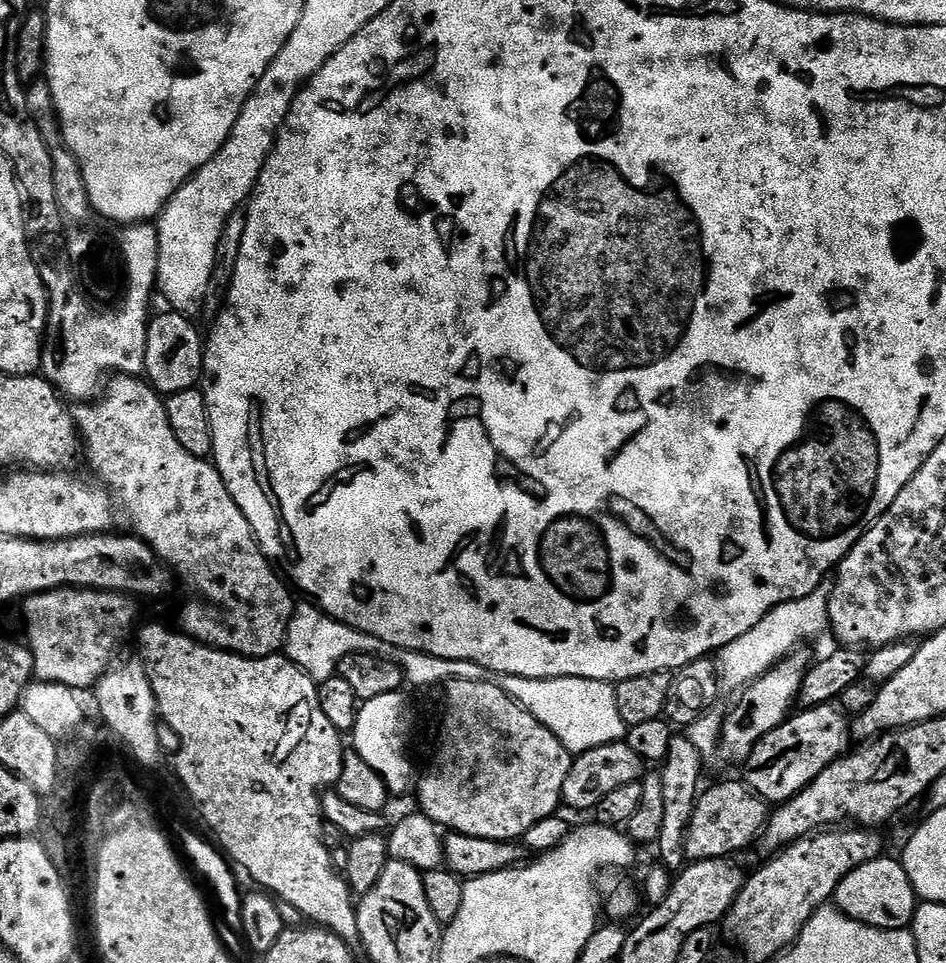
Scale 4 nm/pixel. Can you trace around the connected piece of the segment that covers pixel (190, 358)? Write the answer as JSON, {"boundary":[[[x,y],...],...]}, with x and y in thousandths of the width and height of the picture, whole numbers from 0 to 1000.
{"boundary":[[[177,322],[170,328],[162,327],[156,334],[154,351],[154,394],[166,407],[174,412],[185,407],[201,405],[212,398],[216,388],[216,359],[214,345],[202,336],[198,327]]]}

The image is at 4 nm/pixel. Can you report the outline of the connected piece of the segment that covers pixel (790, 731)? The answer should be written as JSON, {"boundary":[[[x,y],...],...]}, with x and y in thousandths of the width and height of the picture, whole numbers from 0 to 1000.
{"boundary":[[[883,730],[852,735],[834,742],[829,751],[814,758],[814,762],[796,775],[791,786],[784,790],[784,809],[813,836],[823,837],[856,816],[856,812],[860,812],[873,795],[888,788],[897,777],[899,748]]]}

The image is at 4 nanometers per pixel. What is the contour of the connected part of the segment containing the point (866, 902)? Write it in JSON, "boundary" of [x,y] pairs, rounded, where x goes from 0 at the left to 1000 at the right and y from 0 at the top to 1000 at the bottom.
{"boundary":[[[931,887],[927,893],[915,895],[884,921],[883,942],[901,955],[911,957],[921,964],[960,964],[970,942],[970,931],[955,896],[950,892],[942,893],[939,887]]]}

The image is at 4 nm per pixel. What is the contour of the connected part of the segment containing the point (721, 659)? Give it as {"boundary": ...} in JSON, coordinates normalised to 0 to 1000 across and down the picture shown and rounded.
{"boundary":[[[872,604],[862,611],[852,621],[836,623],[830,627],[823,627],[818,633],[797,650],[797,654],[789,654],[784,663],[776,663],[767,672],[759,678],[759,697],[762,711],[766,715],[785,715],[788,712],[800,706],[802,702],[809,702],[813,696],[826,685],[830,685],[842,676],[853,665],[867,660],[876,655],[875,630],[877,629],[877,617],[879,606]]]}

